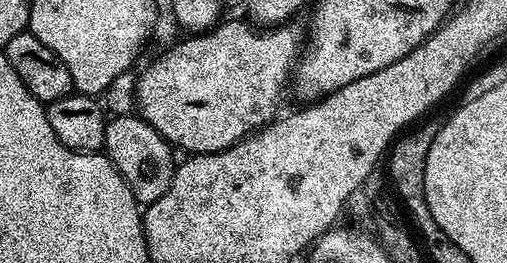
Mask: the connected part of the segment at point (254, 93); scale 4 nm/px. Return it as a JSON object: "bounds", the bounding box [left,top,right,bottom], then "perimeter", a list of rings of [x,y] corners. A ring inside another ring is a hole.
{"bounds":[136,19,303,155],"perimeter":[[[228,19],[222,20],[220,23],[213,26],[212,29],[208,29],[206,33],[199,33],[196,35],[186,36],[186,41],[181,41],[178,45],[173,45],[169,50],[166,51],[162,57],[157,58],[151,65],[147,66],[145,70],[140,70],[139,76],[137,78],[137,108],[136,112],[140,115],[141,118],[144,119],[147,123],[151,123],[151,127],[155,127],[155,131],[159,131],[159,135],[163,135],[165,140],[169,142],[170,145],[176,147],[178,150],[186,149],[184,152],[186,154],[192,155],[194,153],[218,153],[219,151],[223,151],[234,145],[235,143],[239,143],[243,138],[249,136],[250,133],[257,132],[258,129],[262,129],[263,126],[269,124],[270,121],[274,120],[278,116],[279,110],[277,108],[281,105],[281,100],[285,97],[285,89],[287,93],[287,86],[290,84],[291,78],[297,68],[297,62],[303,52],[303,29],[301,29],[297,25],[297,23],[286,23],[283,25],[274,25],[272,27],[258,27],[248,20],[245,21],[228,21]]]}

